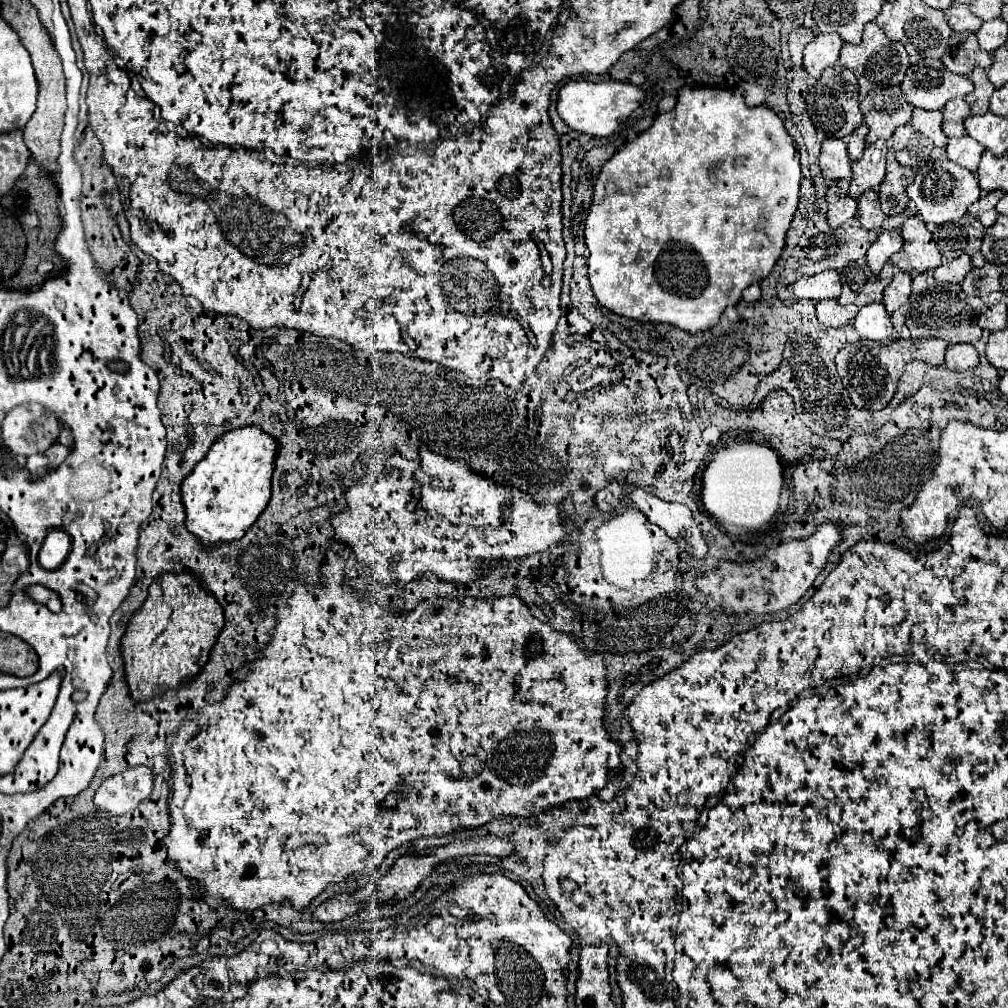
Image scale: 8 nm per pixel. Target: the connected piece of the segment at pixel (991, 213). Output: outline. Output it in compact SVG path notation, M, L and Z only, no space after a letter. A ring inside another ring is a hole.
M994 190L994 192L986 192L982 194L970 208L968 208L968 214L978 218L984 226L992 226L998 218L998 212L996 212L996 204L998 200L1002 198L1004 194L1000 190Z

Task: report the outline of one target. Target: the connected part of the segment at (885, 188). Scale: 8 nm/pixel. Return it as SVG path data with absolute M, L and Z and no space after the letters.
M892 146L888 148L888 166L886 166L886 178L880 184L880 206L884 214L902 214L908 202L906 188L914 178L914 170L910 166L900 166L894 158Z

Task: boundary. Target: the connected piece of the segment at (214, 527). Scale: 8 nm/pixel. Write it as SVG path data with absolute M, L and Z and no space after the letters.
M244 426L222 434L210 452L182 480L180 496L186 510L186 530L194 534L202 548L214 548L222 542L234 542L256 522L270 500L272 462L276 442L258 426Z

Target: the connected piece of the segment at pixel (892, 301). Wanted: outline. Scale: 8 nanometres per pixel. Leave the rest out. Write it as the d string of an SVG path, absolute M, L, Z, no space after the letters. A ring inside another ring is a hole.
M900 272L894 276L894 280L884 290L884 306L886 306L888 314L898 310L906 302L906 298L910 294L910 286L912 286L912 278L908 272Z

